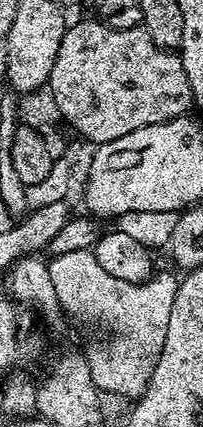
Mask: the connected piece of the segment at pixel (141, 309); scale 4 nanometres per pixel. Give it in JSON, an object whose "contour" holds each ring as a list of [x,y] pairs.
{"contour":[[[91,249],[65,253],[52,258],[48,264],[55,295],[68,316],[74,317],[77,311],[85,311],[85,315],[93,315],[93,325],[97,320],[105,319],[105,323],[113,323],[113,330],[107,333],[108,336],[117,335],[121,319],[149,319],[149,323],[161,323],[161,335],[166,335],[172,302],[180,283],[178,276],[160,270],[143,283],[120,280],[104,270]]]}

